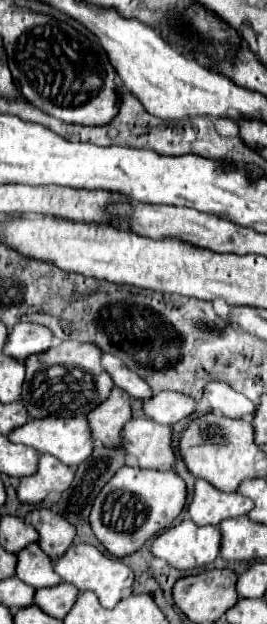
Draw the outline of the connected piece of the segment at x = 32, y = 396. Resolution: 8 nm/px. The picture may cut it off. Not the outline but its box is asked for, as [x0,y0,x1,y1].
[23,342,115,418]

